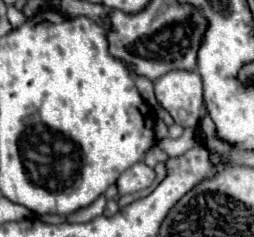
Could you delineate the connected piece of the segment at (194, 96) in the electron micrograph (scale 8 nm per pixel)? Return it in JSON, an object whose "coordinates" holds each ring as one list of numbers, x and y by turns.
{"coordinates":[[172,70,154,82,158,104,168,110,176,124,194,128,204,114,202,80,196,70]]}

